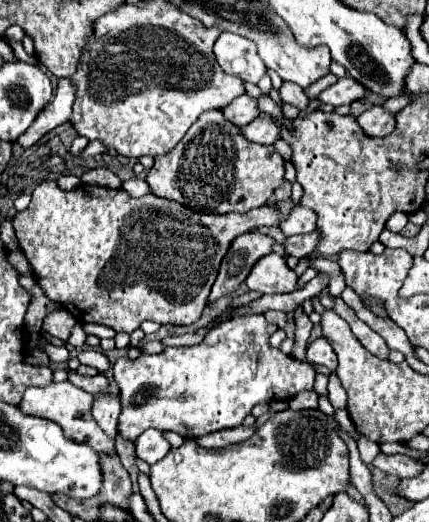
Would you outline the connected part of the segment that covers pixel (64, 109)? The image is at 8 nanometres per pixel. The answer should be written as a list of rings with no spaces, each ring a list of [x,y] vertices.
[[[58,78],[58,90],[54,100],[40,112],[40,116],[34,120],[34,124],[18,138],[18,142],[28,148],[32,144],[36,144],[46,132],[54,130],[56,126],[64,124],[70,120],[70,112],[76,100],[76,88],[74,88],[74,80],[70,78]]]

